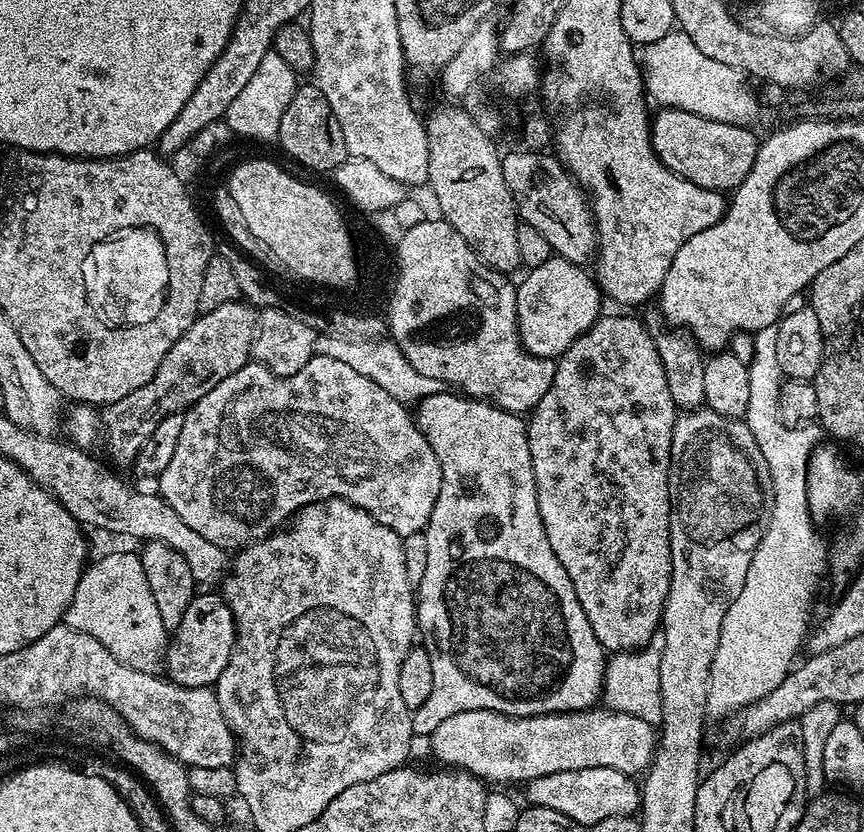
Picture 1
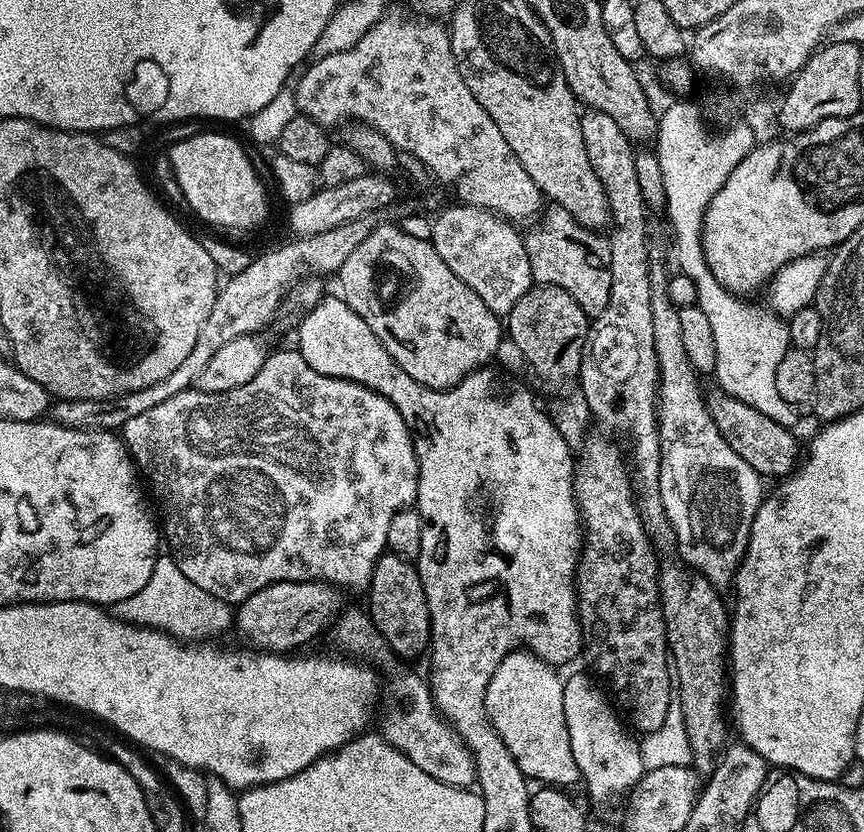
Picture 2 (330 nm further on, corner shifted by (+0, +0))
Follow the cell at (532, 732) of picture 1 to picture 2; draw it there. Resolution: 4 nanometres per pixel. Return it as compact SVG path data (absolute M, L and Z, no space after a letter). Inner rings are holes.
M512 652L494 670L482 701L482 712L492 723L507 755L529 781L544 786L569 786L581 779L570 750L570 730L562 706L564 680L557 669L533 652ZM540 780L540 781L536 781Z

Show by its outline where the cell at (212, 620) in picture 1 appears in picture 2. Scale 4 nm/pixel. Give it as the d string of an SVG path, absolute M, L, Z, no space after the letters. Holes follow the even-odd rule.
M318 580L312 581L280 581L277 584L266 586L257 593L250 594L234 612L234 628L240 631L240 636L245 640L245 645L262 652L278 652L281 654L300 650L303 644L308 644L320 631L327 629L335 621L342 611L340 604L339 587L323 583Z

